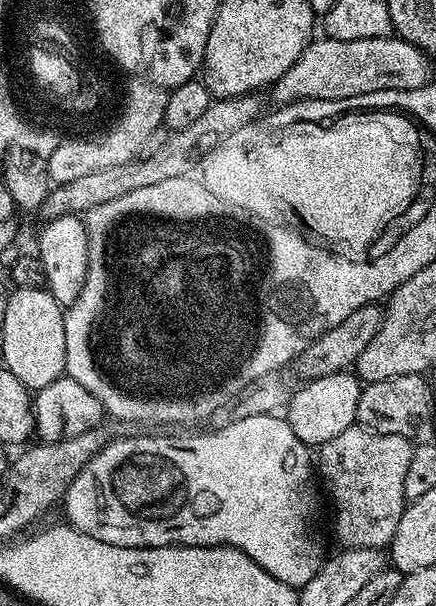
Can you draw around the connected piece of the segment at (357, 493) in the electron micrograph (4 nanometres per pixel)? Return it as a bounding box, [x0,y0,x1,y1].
[317,426,412,550]

